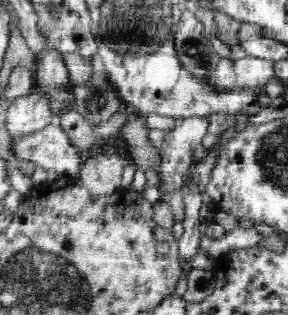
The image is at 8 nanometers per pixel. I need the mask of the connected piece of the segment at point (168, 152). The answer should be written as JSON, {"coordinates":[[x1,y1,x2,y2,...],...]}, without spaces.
{"coordinates":[[194,116,179,120,176,126,165,132,159,164,160,199,174,194,184,186,188,169,201,150,202,138,207,134,208,121,205,116]]}

